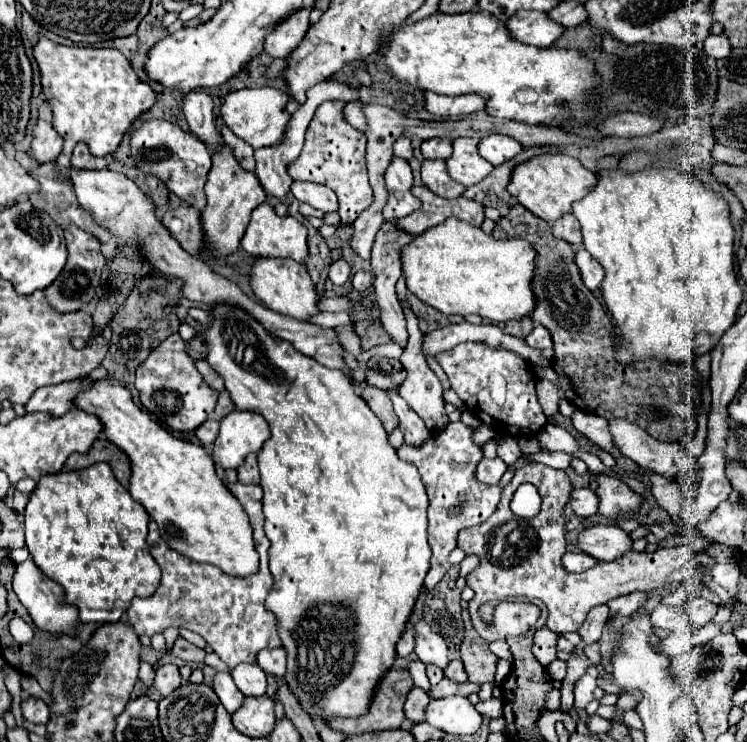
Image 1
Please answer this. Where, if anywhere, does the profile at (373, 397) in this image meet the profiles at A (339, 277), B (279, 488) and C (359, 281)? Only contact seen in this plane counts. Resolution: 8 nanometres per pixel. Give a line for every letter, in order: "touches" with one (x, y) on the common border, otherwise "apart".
A: apart
B: touches (373, 411)
C: apart

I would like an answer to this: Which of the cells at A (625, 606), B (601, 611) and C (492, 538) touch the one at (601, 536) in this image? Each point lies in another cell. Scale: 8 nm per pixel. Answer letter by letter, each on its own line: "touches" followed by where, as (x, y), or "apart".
A: apart
B: apart
C: touches (616, 558)

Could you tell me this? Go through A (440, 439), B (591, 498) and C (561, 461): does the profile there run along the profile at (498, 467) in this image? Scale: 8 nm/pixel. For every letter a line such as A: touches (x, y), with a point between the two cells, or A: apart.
A: touches (478, 477)
B: apart
C: apart

